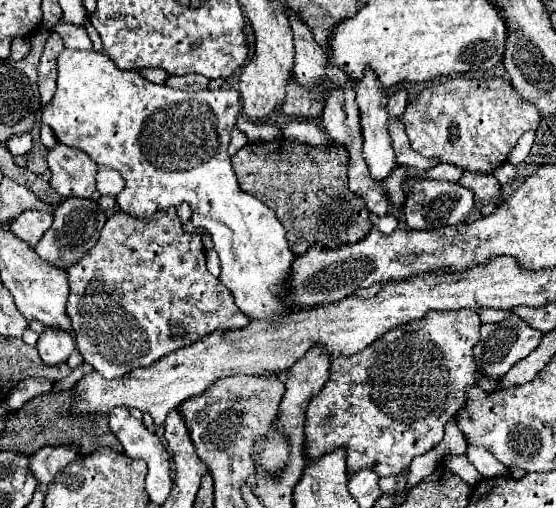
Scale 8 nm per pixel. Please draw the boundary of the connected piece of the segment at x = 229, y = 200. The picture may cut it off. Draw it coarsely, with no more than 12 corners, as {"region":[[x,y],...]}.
{"region":[[64,48],[42,112],[122,174],[120,210],[190,204],[252,320],[290,308],[274,212],[228,156],[236,90],[182,92]]}

